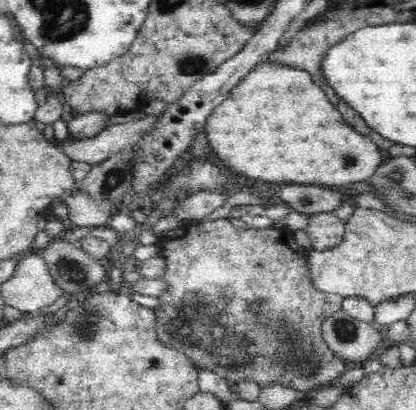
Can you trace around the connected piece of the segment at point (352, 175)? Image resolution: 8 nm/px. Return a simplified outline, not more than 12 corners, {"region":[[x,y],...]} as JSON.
{"region":[[262,61],[204,130],[236,174],[369,180],[387,157],[306,70]]}

